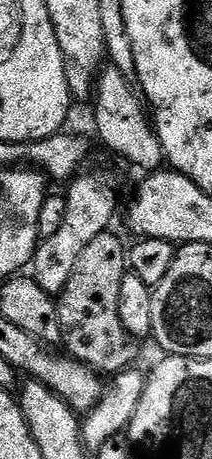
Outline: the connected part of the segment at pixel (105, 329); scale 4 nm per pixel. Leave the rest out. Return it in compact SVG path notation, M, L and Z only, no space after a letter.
M114 231L101 233L96 235L96 239L92 239L92 243L88 243L88 247L84 247L83 253L76 259L76 268L72 270L68 283L56 297L62 328L61 344L66 345L65 352L99 375L125 373L135 364L134 356L138 353L137 347L134 346L137 345L135 338L131 337L128 331L124 331L124 323L120 323L120 283L124 283L127 272L127 242L122 242Z

